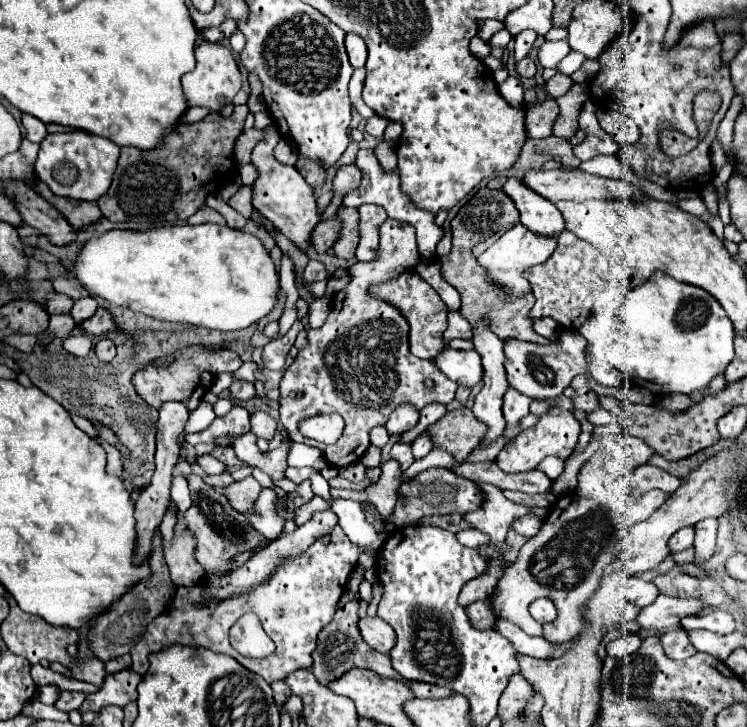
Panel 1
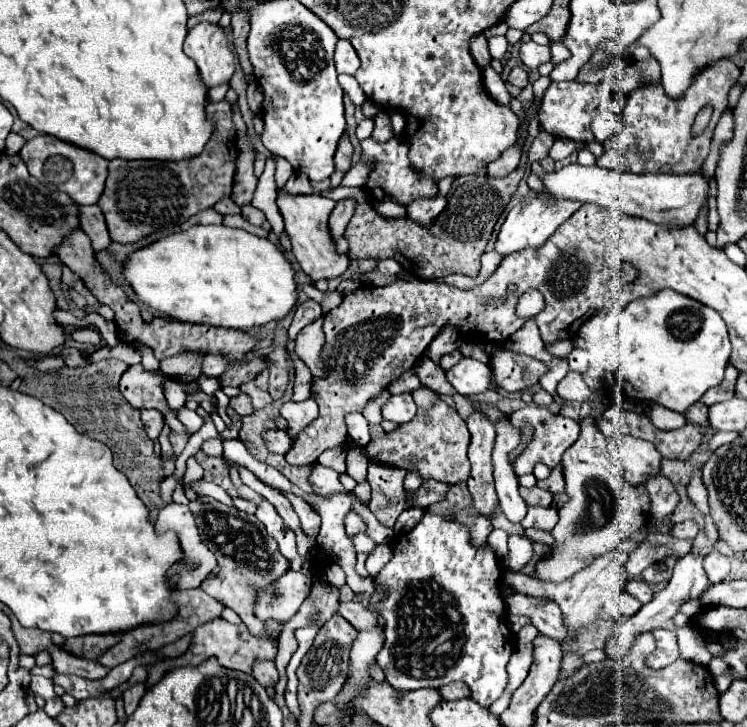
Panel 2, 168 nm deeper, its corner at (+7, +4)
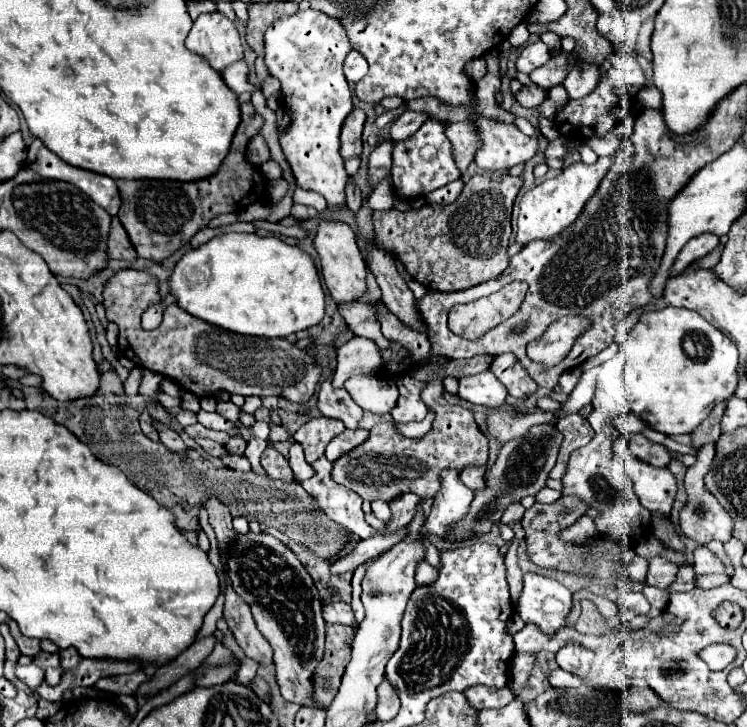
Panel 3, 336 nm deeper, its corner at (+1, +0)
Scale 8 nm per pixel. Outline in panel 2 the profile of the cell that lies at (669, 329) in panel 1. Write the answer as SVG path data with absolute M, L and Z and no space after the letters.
M661 290L661 294L655 294L653 298L639 298L637 302L627 304L619 314L615 328L619 328L619 340L623 342L619 342L613 350L605 350L609 352L607 364L604 359L594 358L594 362L590 360L589 366L584 367L589 367L590 373L591 368L607 366L609 372L631 386L633 398L649 400L673 412L685 414L709 388L721 384L731 354L731 342L723 318L715 310L701 306L701 302L693 302L691 298L685 298L683 294L677 294L673 290Z

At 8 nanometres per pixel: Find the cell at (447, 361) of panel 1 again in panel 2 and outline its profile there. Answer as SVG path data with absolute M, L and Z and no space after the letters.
M463 358L459 364L455 364L445 374L447 374L449 384L453 388L457 388L459 394L463 394L463 396L481 394L491 388L489 366L479 360L473 360L473 358Z

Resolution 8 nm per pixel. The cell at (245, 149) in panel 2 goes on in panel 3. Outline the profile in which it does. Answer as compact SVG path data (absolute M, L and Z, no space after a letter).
M257 134L255 138L251 138L251 142L247 146L247 162L251 162L253 166L261 166L267 160L269 160L269 148L267 148L265 140Z

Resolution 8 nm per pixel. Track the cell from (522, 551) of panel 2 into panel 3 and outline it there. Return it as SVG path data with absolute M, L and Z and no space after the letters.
M535 572L523 574L523 594L517 600L517 614L521 616L523 622L537 624L543 632L553 634L565 626L565 616L569 614L569 610L571 610L571 592L563 584Z

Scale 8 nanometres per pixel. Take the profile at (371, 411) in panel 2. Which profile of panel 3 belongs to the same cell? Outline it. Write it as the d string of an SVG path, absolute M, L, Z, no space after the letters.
M351 376L343 388L351 394L351 398L367 412L387 414L397 404L397 386L393 380L385 376Z

